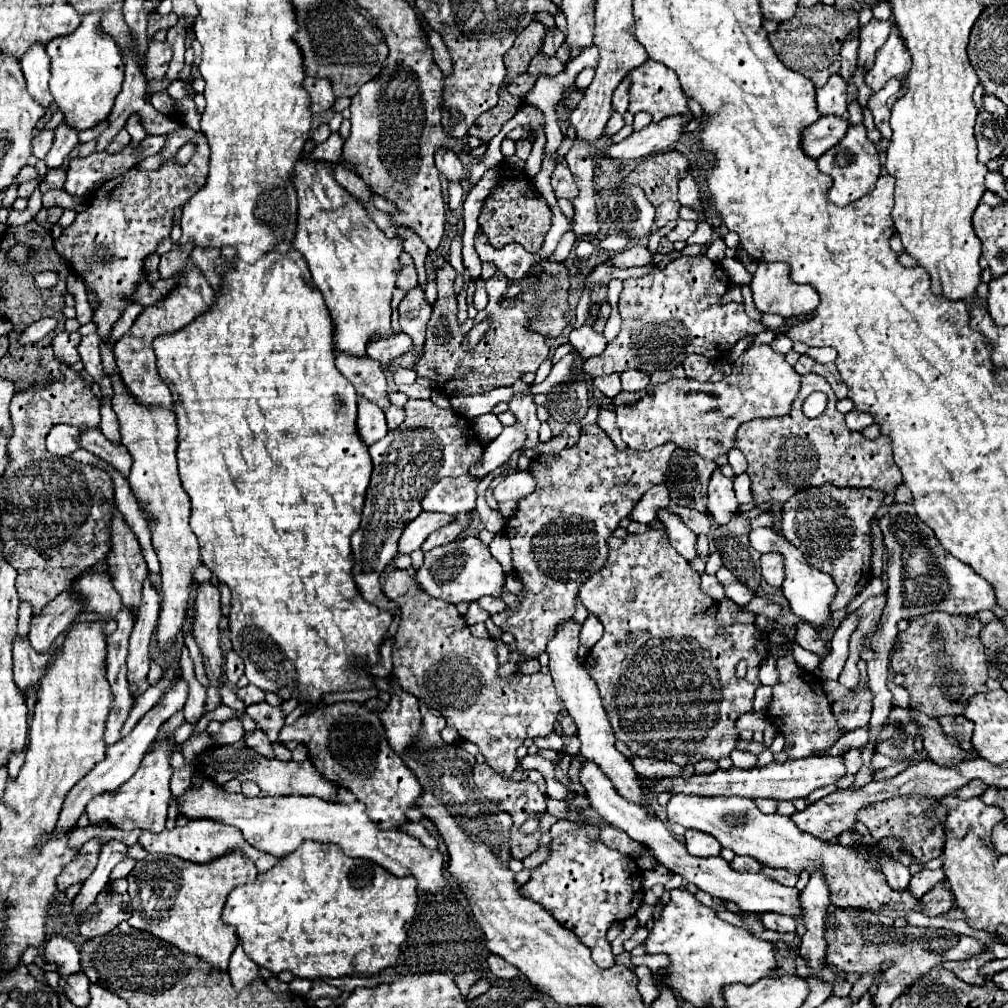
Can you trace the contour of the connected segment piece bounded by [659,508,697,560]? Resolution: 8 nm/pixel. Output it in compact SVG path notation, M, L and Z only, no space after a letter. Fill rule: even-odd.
M665 508L659 510L659 520L663 522L673 548L687 560L697 558L697 550L695 550L697 534L687 530L687 526L683 526L683 522L679 522L679 518L675 518L673 514L667 514Z

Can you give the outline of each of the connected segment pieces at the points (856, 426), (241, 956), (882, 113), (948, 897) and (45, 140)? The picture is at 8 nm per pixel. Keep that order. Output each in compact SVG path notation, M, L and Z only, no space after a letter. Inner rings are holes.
M851 410L851 412L847 412L845 414L845 420L847 420L847 426L851 428L851 430L863 430L865 426L871 426L873 424L873 418L871 418L871 414L867 414L867 412L859 412L859 410Z
M241 940L237 942L235 952L229 958L229 968L227 968L231 982L235 986L235 990L243 990L245 986L249 986L257 974L259 974L259 966L255 966L255 962L251 962L251 958L247 958L247 954L243 952Z
M887 82L887 86L885 86L879 94L873 94L873 96L869 98L869 102L867 102L867 106L869 106L871 112L873 112L877 130L879 130L881 136L887 138L887 140L891 140L891 136L893 136L893 130L891 130L891 126L889 126L889 116L891 116L889 98L891 98L893 94L897 94L899 88L901 88L899 82Z
M941 880L941 882L937 882L923 898L921 898L921 902L923 902L923 910L921 912L925 912L925 914L929 914L929 916L935 916L935 914L945 914L945 912L949 912L951 908L953 908L953 894L951 894L951 890L947 888L947 882L945 880Z
M45 130L45 132L41 132L41 134L35 136L33 142L31 142L31 150L33 150L33 154L35 154L39 160L43 160L45 154L47 154L47 150L51 148L51 142L53 142L53 130Z

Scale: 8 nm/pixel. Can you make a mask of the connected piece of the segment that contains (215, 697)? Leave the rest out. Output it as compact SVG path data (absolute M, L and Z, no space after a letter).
M199 582L195 590L195 610L193 610L193 636L203 652L203 662L207 670L207 678L211 686L207 688L207 712L215 710L221 704L219 688L221 670L223 670L223 656L219 648L219 618L221 618L221 604L219 604L219 590L207 582Z

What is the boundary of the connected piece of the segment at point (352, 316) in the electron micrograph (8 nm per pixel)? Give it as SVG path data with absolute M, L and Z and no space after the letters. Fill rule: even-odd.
M299 160L293 170L293 186L297 190L299 212L297 212L297 232L293 238L293 246L305 256L307 266L311 270L315 286L321 290L325 306L333 320L333 348L341 354L349 356L367 356L367 342L393 336L391 328L391 298L397 282L397 274L401 270L399 256L403 252L401 242L397 238L387 238L377 224L369 218L365 208L341 186L335 182L331 174L329 162L305 162Z

